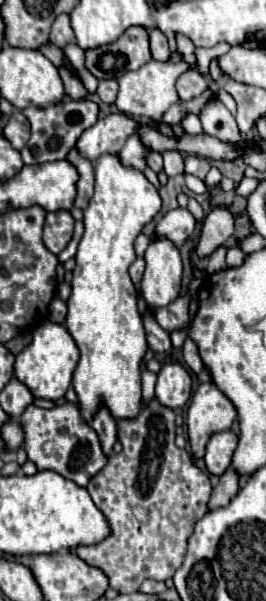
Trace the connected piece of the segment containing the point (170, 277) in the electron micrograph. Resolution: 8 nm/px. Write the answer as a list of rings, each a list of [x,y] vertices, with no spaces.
[[[152,238],[146,250],[142,296],[150,308],[168,306],[180,294],[182,258],[172,240]]]

